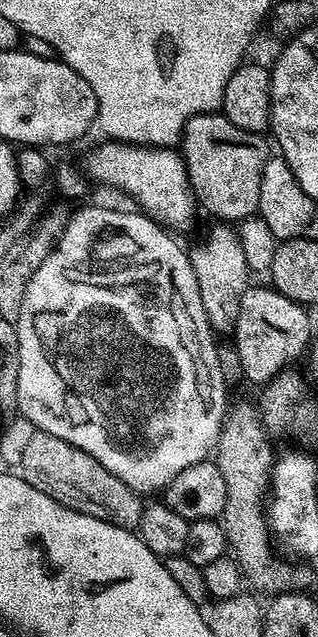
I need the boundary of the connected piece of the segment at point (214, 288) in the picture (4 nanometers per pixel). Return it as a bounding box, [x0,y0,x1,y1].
[189,224,248,336]

